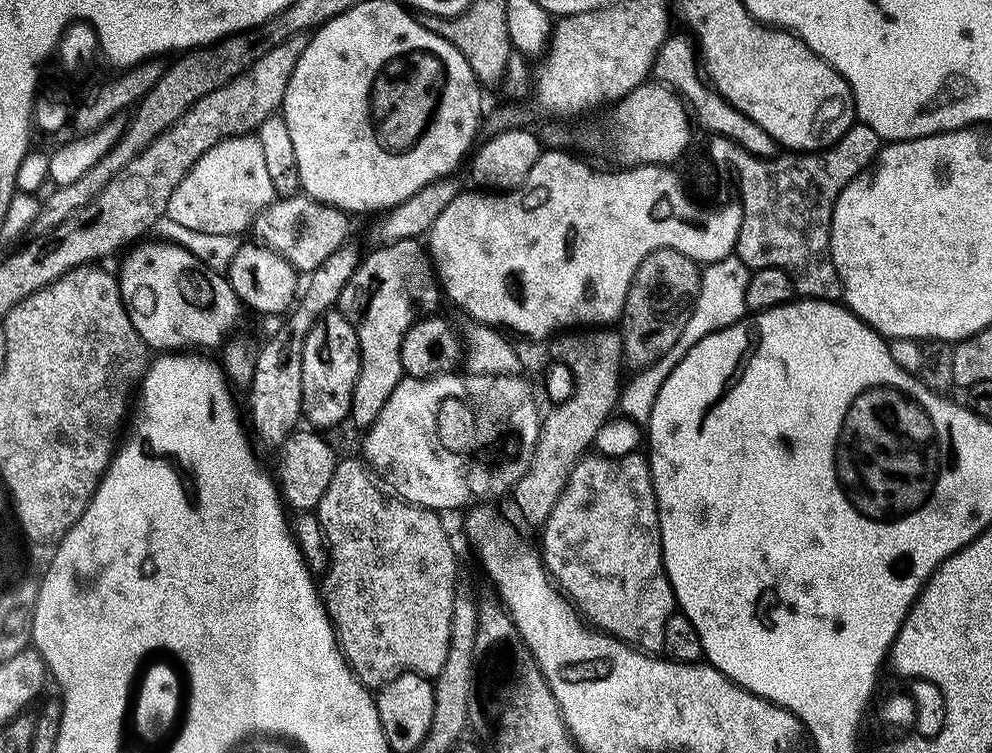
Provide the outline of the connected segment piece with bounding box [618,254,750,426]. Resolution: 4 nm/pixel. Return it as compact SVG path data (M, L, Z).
M733 254L722 258L713 264L703 265L700 274L700 292L696 295L696 304L688 316L686 326L682 326L682 334L678 334L678 342L663 356L648 368L635 373L632 381L625 383L619 390L618 408L627 419L638 425L647 425L650 414L654 410L654 402L658 398L658 390L666 382L666 378L674 370L677 362L702 338L714 334L731 324L737 324L746 315L746 282L750 275L749 268L740 261L739 256Z

